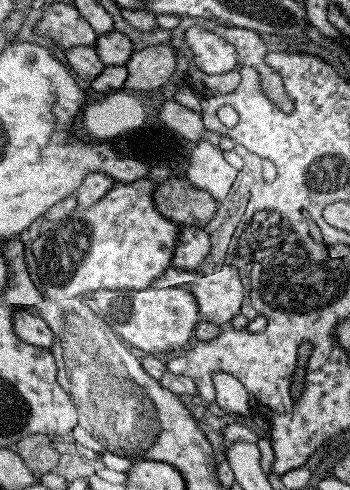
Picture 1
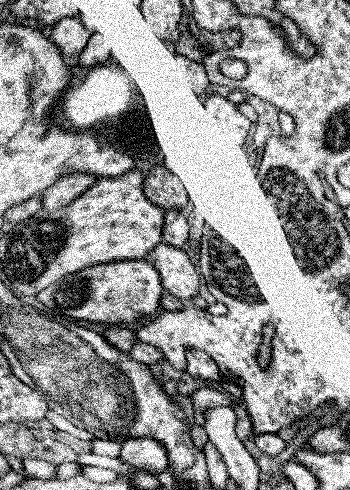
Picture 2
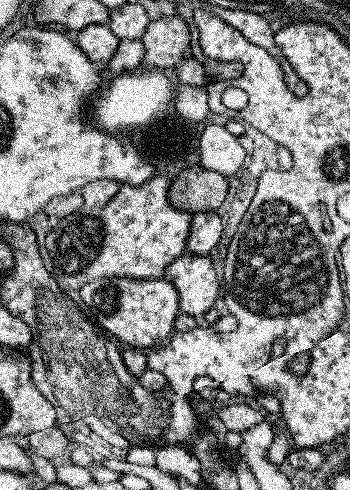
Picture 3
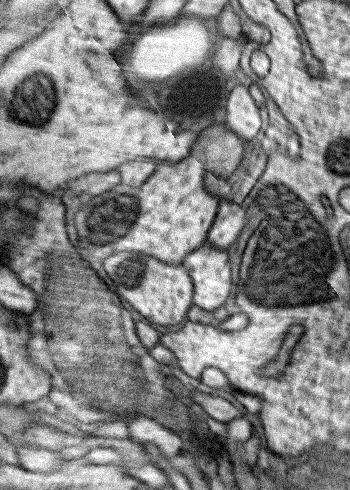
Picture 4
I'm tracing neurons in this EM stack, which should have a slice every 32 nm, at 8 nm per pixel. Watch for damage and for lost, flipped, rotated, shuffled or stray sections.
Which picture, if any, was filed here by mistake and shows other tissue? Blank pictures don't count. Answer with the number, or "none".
none

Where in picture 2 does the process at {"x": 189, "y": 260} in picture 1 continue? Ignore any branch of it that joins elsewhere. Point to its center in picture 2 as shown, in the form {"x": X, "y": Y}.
{"x": 176, "y": 224}

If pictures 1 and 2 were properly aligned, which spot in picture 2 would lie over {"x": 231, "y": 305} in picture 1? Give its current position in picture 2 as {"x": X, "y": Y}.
{"x": 189, "y": 286}

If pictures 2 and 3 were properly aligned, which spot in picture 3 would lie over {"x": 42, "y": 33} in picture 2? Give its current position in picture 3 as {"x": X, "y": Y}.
{"x": 67, "y": 36}

